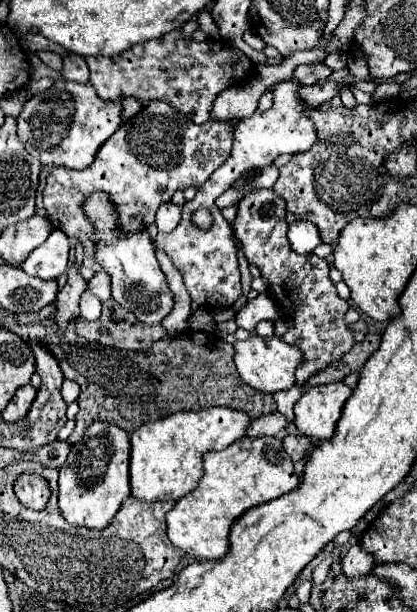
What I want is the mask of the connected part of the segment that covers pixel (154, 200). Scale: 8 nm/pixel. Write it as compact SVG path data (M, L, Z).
M150 101L144 111L122 125L98 151L96 161L82 169L72 171L54 167L46 179L44 205L48 219L56 229L80 241L90 239L96 243L94 225L84 217L84 201L96 191L108 193L118 213L118 225L124 233L146 229L154 223L154 213L160 205L168 203L176 191L198 187L204 183L228 157L232 149L234 121L214 121L196 125L184 115L176 113L164 101Z

